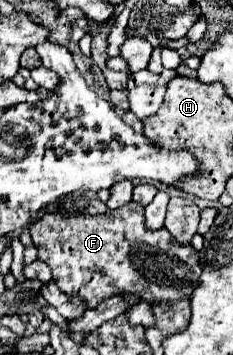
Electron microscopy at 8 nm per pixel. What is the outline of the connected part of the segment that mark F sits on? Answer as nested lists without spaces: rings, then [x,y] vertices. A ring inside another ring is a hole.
[[[134,201],[116,211],[106,211],[96,217],[62,217],[60,213],[46,213],[30,225],[30,231],[40,261],[44,261],[52,269],[52,281],[64,293],[80,295],[88,303],[88,307],[96,307],[100,301],[112,297],[114,293],[134,293],[148,303],[178,301],[182,297],[190,297],[192,289],[198,285],[192,283],[192,273],[200,273],[198,251],[194,251],[192,245],[178,245],[166,229],[148,231],[144,227],[144,207]]]

